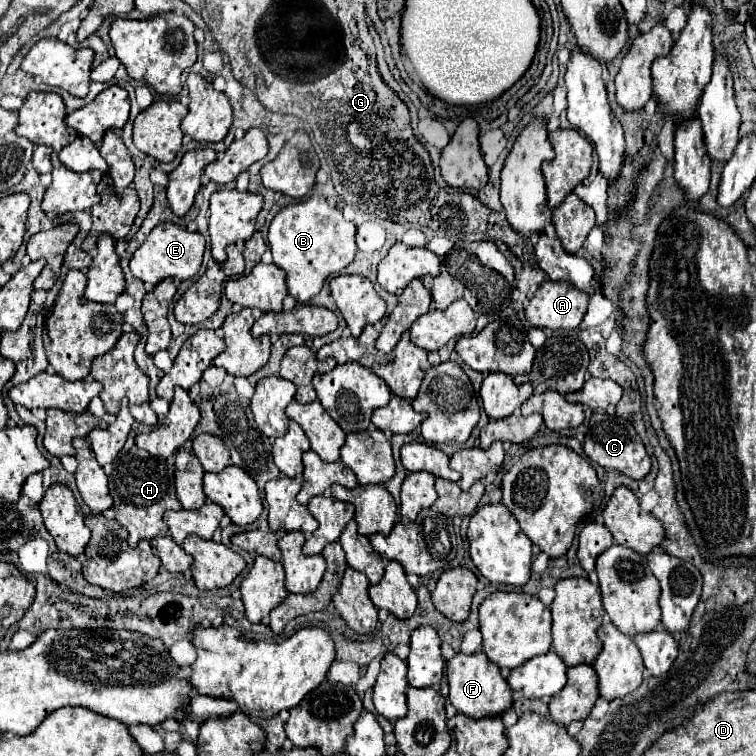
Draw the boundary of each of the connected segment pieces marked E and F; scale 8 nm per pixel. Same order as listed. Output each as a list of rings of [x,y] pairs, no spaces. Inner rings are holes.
[[[163,222],[157,228],[153,228],[153,232],[145,238],[145,242],[137,248],[137,252],[133,254],[133,258],[129,262],[129,268],[135,278],[149,282],[149,284],[159,284],[163,278],[189,280],[199,272],[203,252],[205,252],[203,234],[187,232],[185,228],[181,228],[177,224]]]
[[[483,652],[475,654],[455,654],[447,660],[447,680],[449,680],[449,702],[457,712],[471,718],[493,718],[501,716],[511,708],[511,688],[499,674],[499,666],[493,664]]]

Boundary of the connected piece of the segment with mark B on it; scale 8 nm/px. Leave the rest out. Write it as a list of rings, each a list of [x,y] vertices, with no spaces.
[[[313,194],[303,202],[285,206],[269,224],[269,246],[273,262],[287,272],[289,294],[305,304],[319,290],[329,274],[341,272],[355,258],[355,224],[345,220],[341,210],[331,206],[325,196]]]

